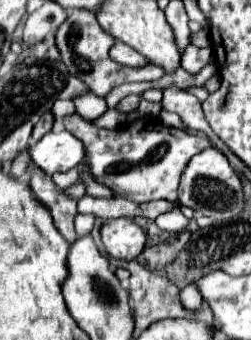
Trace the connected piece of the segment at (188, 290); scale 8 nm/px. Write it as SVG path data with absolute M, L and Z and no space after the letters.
M188 283L180 291L180 299L182 299L182 305L186 305L186 311L190 311L190 313L198 313L202 309L202 297L200 297L198 289L194 287L194 283Z

